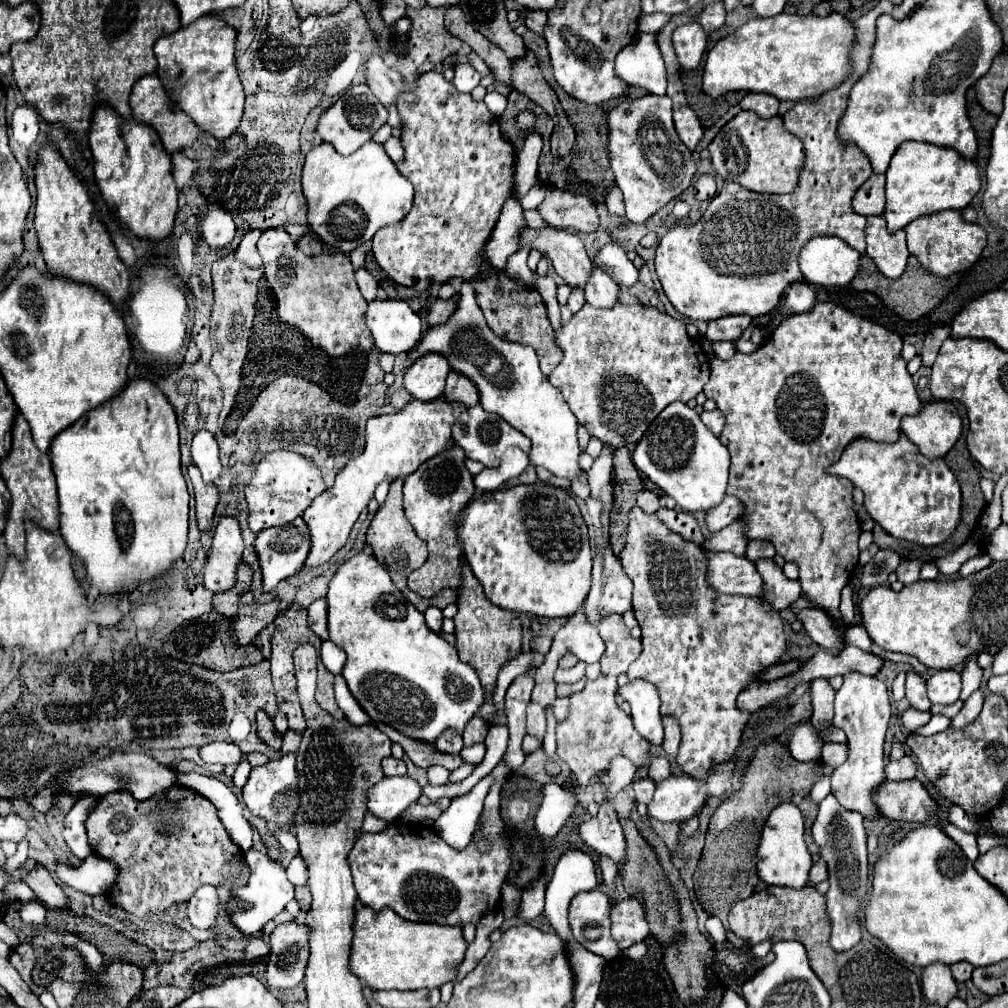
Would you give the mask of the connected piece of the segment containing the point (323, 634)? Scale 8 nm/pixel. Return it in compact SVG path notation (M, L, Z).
M319 598L315 600L309 608L307 608L307 614L309 614L309 624L313 628L313 632L321 638L321 640L327 640L327 598Z

